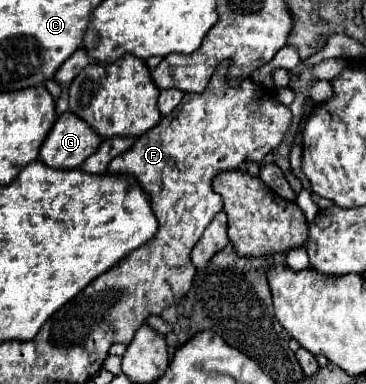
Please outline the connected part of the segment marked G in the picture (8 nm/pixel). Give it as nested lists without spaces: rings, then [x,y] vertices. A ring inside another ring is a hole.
[[[74,113],[58,115],[38,159],[54,169],[78,169],[100,145],[100,137]]]

